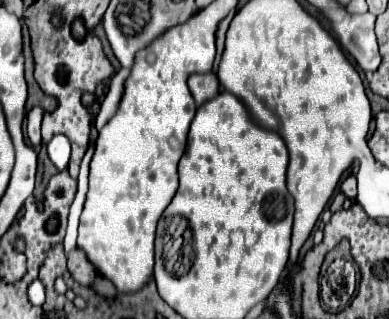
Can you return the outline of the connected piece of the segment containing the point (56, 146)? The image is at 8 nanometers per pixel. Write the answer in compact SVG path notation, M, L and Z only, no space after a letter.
M56 134L47 144L47 153L58 170L64 170L70 160L70 142L64 134Z

